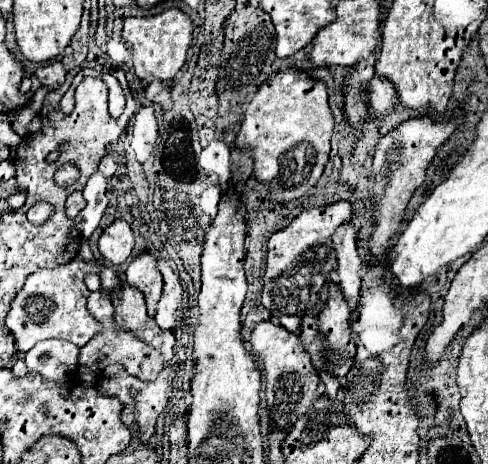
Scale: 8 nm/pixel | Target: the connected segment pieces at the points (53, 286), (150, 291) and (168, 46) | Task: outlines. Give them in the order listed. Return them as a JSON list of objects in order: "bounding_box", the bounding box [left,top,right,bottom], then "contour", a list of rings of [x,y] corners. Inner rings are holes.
[{"bounding_box":[6,258,100,352],"contour":[[[72,258],[58,268],[36,270],[26,278],[26,284],[16,294],[12,308],[6,316],[6,326],[12,332],[20,352],[28,352],[36,342],[46,338],[70,340],[80,348],[90,342],[90,338],[100,330],[100,324],[96,324],[86,308],[86,298],[90,290],[84,284],[84,274],[88,272],[96,272],[96,268],[88,268],[84,260]]]},{"bounding_box":[126,252,162,316],"contour":[[[142,252],[128,264],[126,272],[126,282],[144,294],[148,316],[154,316],[156,304],[162,294],[162,276],[160,272],[156,272],[156,258],[148,252]]]},{"bounding_box":[122,8,192,80],"contour":[[[170,8],[150,18],[126,18],[122,38],[132,48],[134,72],[140,80],[172,80],[186,62],[186,52],[192,40],[192,20],[180,8]]]}]

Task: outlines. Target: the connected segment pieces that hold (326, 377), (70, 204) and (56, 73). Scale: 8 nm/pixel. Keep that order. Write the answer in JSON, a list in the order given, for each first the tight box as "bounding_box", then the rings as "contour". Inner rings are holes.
[{"bounding_box":[320,370,340,402],"contour":[[[320,370],[320,380],[322,380],[324,386],[326,386],[324,396],[334,402],[334,400],[336,400],[336,392],[338,392],[338,388],[340,388],[340,380],[338,380],[334,374],[330,374],[328,370]]]},{"bounding_box":[66,192,86,218],"contour":[[[72,192],[68,198],[66,198],[66,214],[70,218],[76,218],[78,212],[86,206],[86,200],[82,198],[82,192]]]},{"bounding_box":[36,60,66,90],"contour":[[[54,60],[52,64],[48,66],[40,66],[36,70],[36,78],[40,80],[40,84],[48,90],[58,90],[66,78],[66,70],[62,68],[60,60]]]}]

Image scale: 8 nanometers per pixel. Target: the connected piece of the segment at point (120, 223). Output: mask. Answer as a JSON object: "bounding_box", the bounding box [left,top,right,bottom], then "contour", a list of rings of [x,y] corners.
{"bounding_box":[98,220,134,266],"contour":[[[116,220],[98,238],[98,252],[112,266],[124,264],[134,250],[134,234],[126,220]]]}

